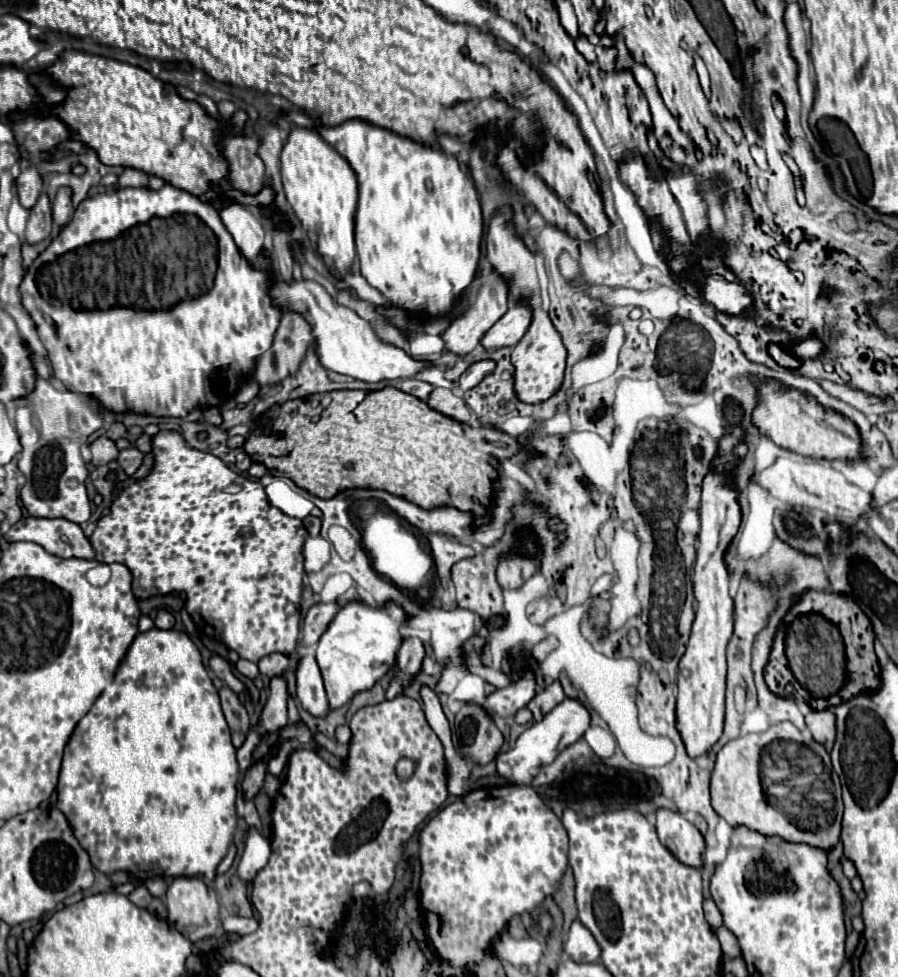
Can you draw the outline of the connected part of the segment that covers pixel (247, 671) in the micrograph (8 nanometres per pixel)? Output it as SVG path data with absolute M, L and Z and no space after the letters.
M238 660L236 662L236 670L248 678L256 678L258 676L258 666L250 660Z

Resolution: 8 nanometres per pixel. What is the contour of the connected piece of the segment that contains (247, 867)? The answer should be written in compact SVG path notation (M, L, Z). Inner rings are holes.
M248 828L246 848L238 864L238 876L244 882L252 882L256 872L266 866L270 858L270 842L260 834L258 828Z

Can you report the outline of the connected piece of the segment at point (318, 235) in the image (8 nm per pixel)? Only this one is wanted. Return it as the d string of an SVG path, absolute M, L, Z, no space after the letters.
M292 128L282 148L282 184L286 198L294 208L310 242L316 244L320 254L334 260L332 272L344 276L352 272L354 260L354 214L358 202L356 174L316 130Z

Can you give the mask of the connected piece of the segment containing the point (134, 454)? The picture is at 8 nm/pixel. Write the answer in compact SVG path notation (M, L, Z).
M132 446L132 448L126 448L126 450L120 452L120 456L118 456L118 464L120 464L120 468L122 468L128 476L132 476L132 474L140 468L142 458L144 458L144 454L142 454L138 448Z

